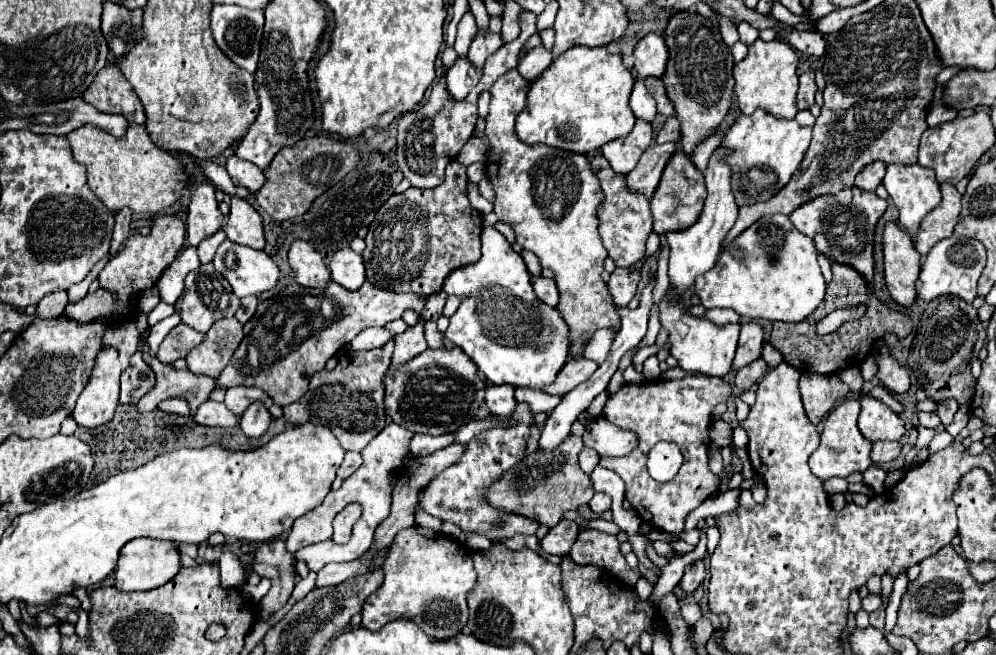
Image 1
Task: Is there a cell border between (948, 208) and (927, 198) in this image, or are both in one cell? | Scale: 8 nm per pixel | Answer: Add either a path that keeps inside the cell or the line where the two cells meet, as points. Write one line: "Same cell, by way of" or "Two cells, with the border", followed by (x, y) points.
Two cells, with the border (914, 240), (917, 238), (921, 221), (929, 213), (932, 213), (941, 202), (940, 184)

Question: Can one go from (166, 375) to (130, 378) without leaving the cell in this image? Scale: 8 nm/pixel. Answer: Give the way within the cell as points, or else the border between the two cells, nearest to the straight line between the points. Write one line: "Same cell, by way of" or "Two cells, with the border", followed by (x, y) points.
Two cells, with the border (136, 406), (149, 391), (153, 390), (157, 382), (155, 371), (144, 361), (142, 353), (138, 350)

